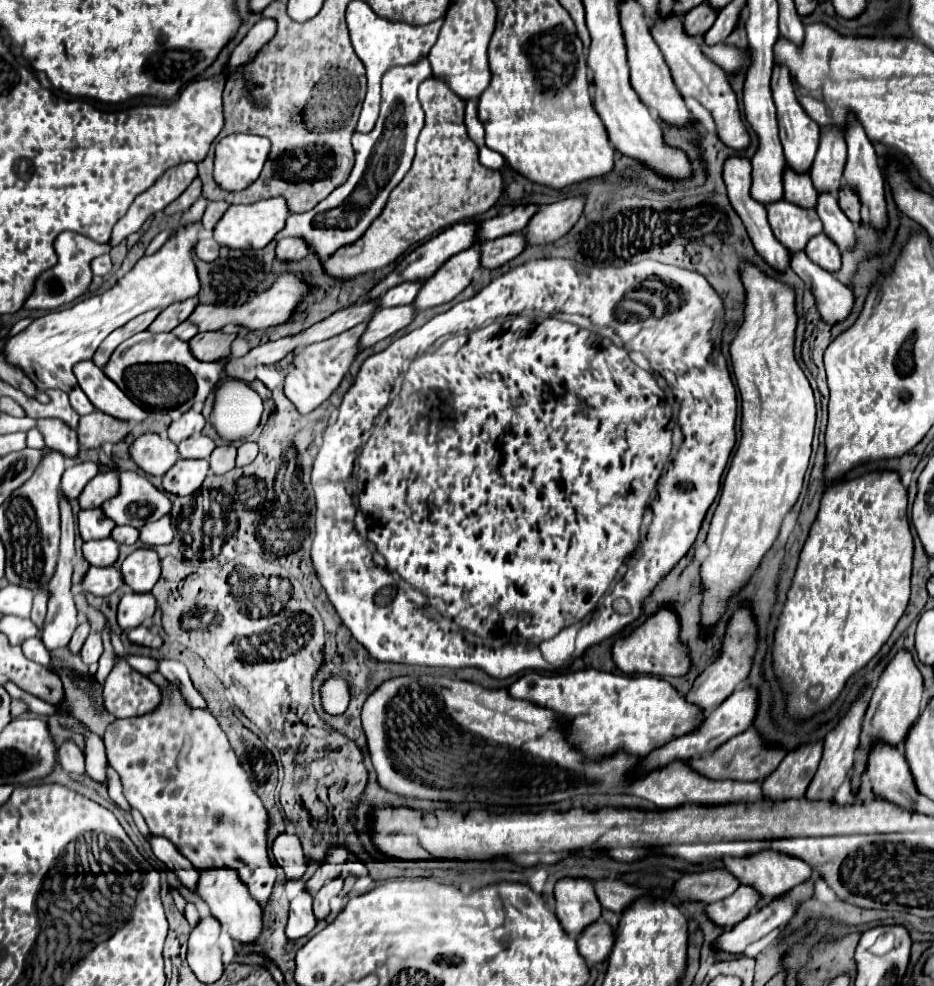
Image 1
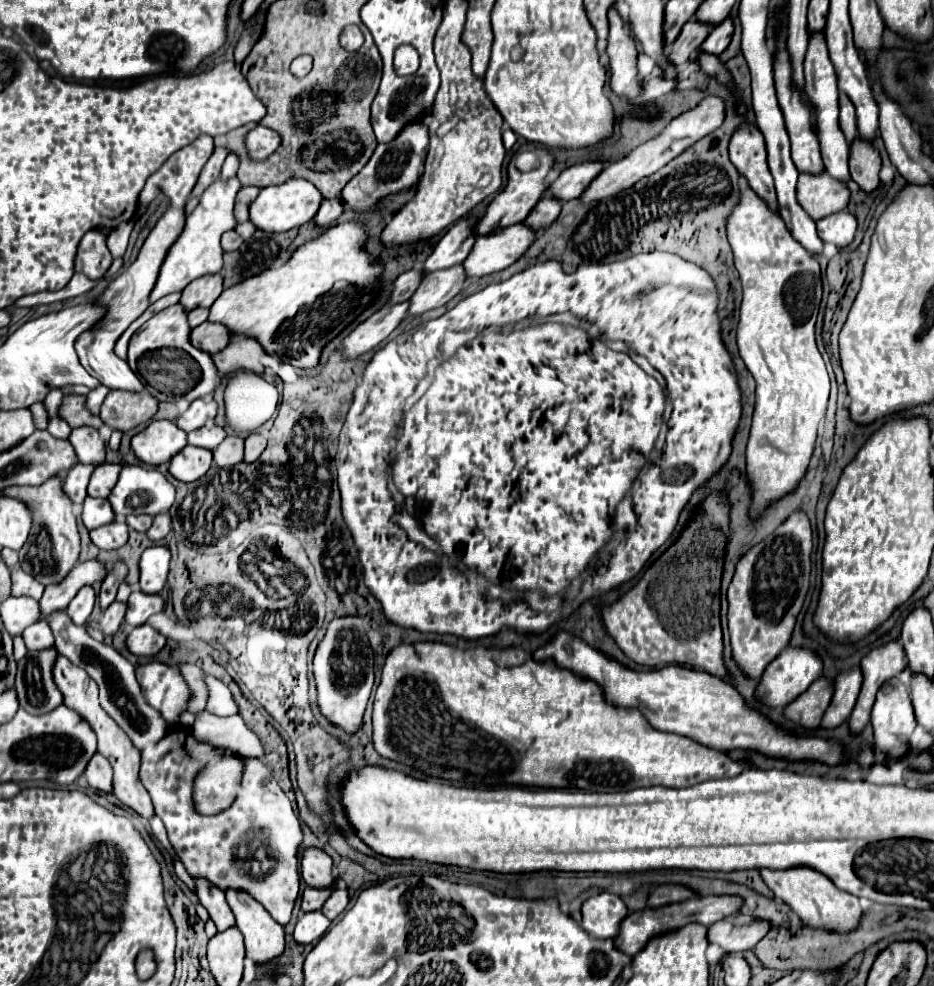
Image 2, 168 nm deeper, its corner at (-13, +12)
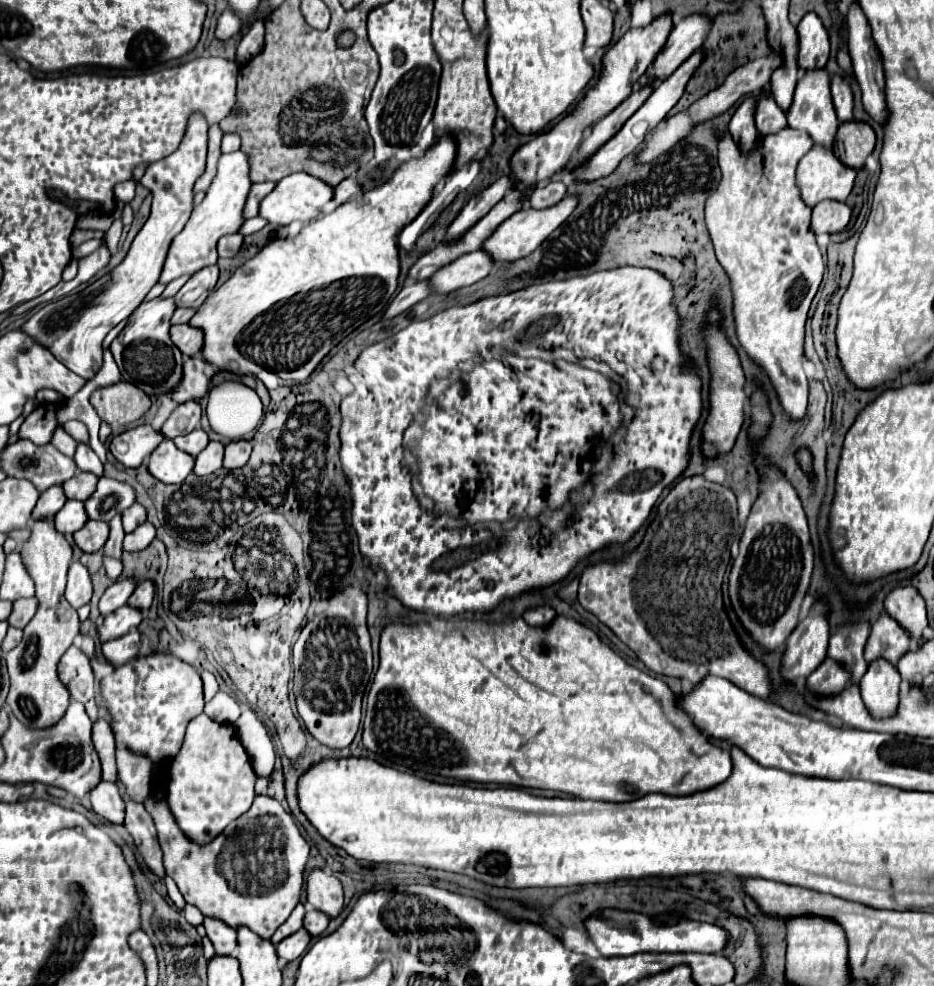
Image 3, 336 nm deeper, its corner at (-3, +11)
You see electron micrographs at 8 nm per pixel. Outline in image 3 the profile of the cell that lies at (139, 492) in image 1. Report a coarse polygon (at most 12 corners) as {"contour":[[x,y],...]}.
{"contour":[[109,477],[85,501],[89,519],[111,521],[135,503],[131,485]]}

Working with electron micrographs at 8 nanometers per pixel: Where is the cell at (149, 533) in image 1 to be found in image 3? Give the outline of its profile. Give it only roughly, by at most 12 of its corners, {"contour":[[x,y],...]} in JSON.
{"contour":[[145,521],[125,535],[123,551],[143,551],[155,539]]}

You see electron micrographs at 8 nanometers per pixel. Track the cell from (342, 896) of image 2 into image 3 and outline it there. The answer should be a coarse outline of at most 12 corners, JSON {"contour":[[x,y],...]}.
{"contour":[[309,909],[303,929],[311,937],[319,937],[329,925],[329,917]]}

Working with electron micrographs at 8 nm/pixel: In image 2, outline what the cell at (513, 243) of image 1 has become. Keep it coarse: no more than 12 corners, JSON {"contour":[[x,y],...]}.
{"contour":[[543,196],[525,218],[541,232],[557,220],[561,202]]}

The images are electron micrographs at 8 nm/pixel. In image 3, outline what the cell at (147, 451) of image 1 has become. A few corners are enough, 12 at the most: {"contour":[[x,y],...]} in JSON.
{"contour":[[139,425],[113,437],[109,451],[121,465],[139,467],[161,433]]}

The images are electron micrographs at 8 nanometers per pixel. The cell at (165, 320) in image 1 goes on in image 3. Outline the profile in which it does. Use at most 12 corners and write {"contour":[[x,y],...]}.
{"contour":[[217,265],[197,271],[175,295],[177,307],[201,307],[219,279]]}

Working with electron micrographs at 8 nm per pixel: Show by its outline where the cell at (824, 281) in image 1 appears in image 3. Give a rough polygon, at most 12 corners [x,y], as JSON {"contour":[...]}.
{"contour":[[759,91],[759,135],[777,133],[787,125],[769,91]]}

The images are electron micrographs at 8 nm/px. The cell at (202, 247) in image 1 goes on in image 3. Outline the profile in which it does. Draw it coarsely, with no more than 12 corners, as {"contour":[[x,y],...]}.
{"contour":[[243,235],[219,239],[219,257],[235,257],[243,245]]}

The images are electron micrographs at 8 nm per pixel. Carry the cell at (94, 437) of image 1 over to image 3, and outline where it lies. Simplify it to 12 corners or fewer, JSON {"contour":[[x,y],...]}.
{"contour":[[119,381],[95,389],[91,405],[105,423],[129,425],[151,399]]}

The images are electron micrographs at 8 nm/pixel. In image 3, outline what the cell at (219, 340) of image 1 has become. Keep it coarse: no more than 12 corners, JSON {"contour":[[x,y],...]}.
{"contour":[[173,325],[171,341],[183,355],[197,355],[203,331],[191,325]]}

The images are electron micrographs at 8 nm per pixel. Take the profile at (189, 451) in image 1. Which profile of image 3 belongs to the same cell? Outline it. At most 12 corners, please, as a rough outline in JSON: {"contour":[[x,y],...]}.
{"contour":[[203,429],[175,437],[177,449],[199,455],[209,439]]}

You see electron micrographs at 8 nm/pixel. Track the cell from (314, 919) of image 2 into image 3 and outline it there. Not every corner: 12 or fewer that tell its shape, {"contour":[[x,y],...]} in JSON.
{"contour":[[305,929],[277,945],[277,957],[291,963],[301,957],[311,937]]}

